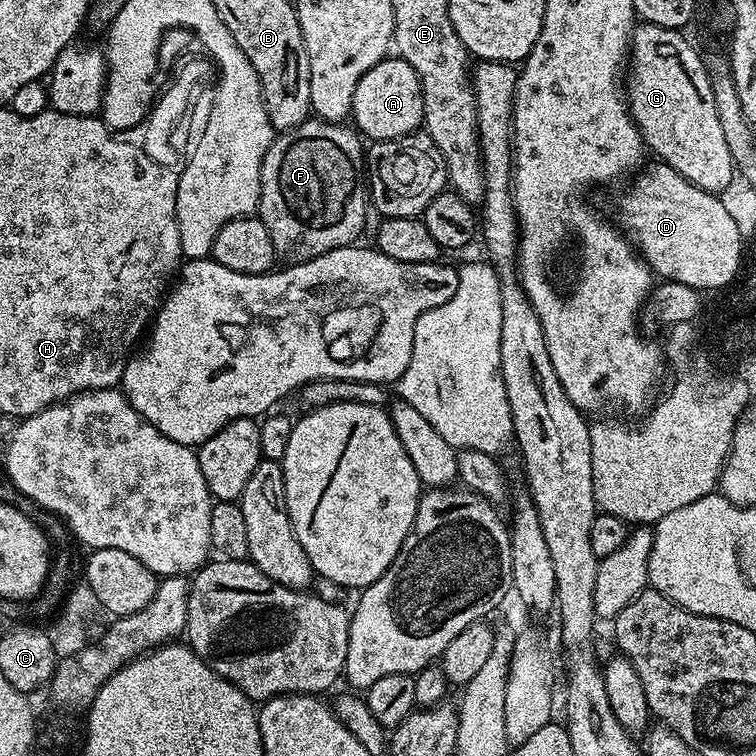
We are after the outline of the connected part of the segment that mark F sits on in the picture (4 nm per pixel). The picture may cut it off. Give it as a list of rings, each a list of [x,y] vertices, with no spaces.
[[[309,118],[296,128],[281,131],[266,150],[260,171],[258,215],[270,230],[281,261],[300,264],[359,241],[364,204],[366,208],[366,148],[348,126]]]

